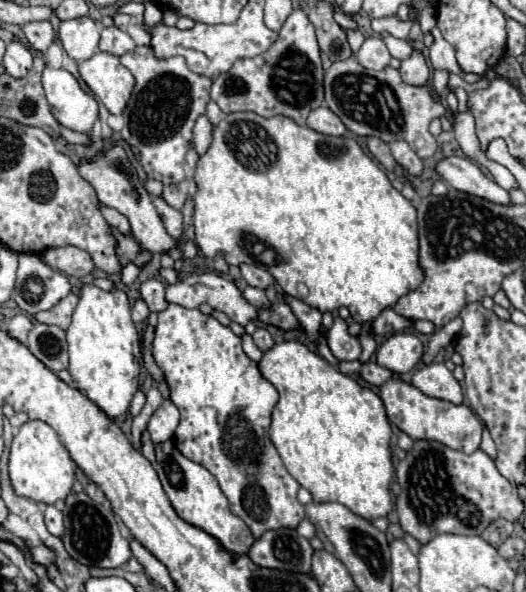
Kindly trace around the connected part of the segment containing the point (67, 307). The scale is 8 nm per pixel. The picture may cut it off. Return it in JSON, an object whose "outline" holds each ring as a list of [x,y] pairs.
{"outline":[[[68,294],[54,308],[34,314],[34,320],[42,322],[42,324],[52,324],[52,326],[58,326],[58,328],[66,330],[70,326],[70,318],[74,314],[76,304],[78,304],[78,296],[76,294]]]}

